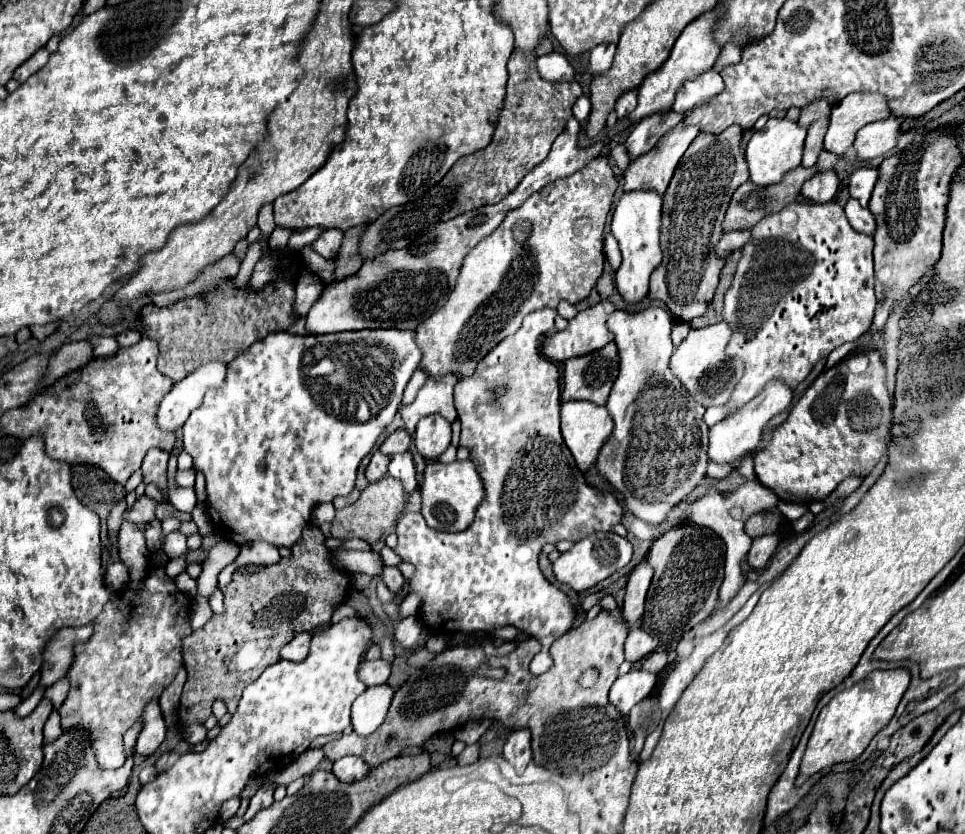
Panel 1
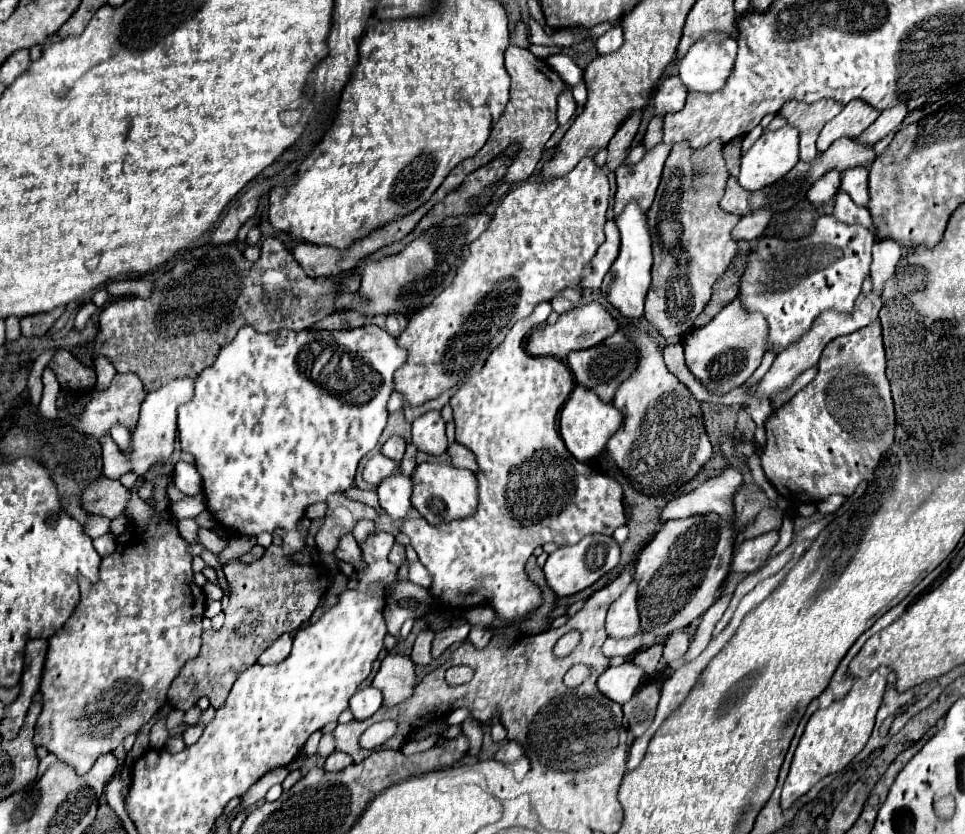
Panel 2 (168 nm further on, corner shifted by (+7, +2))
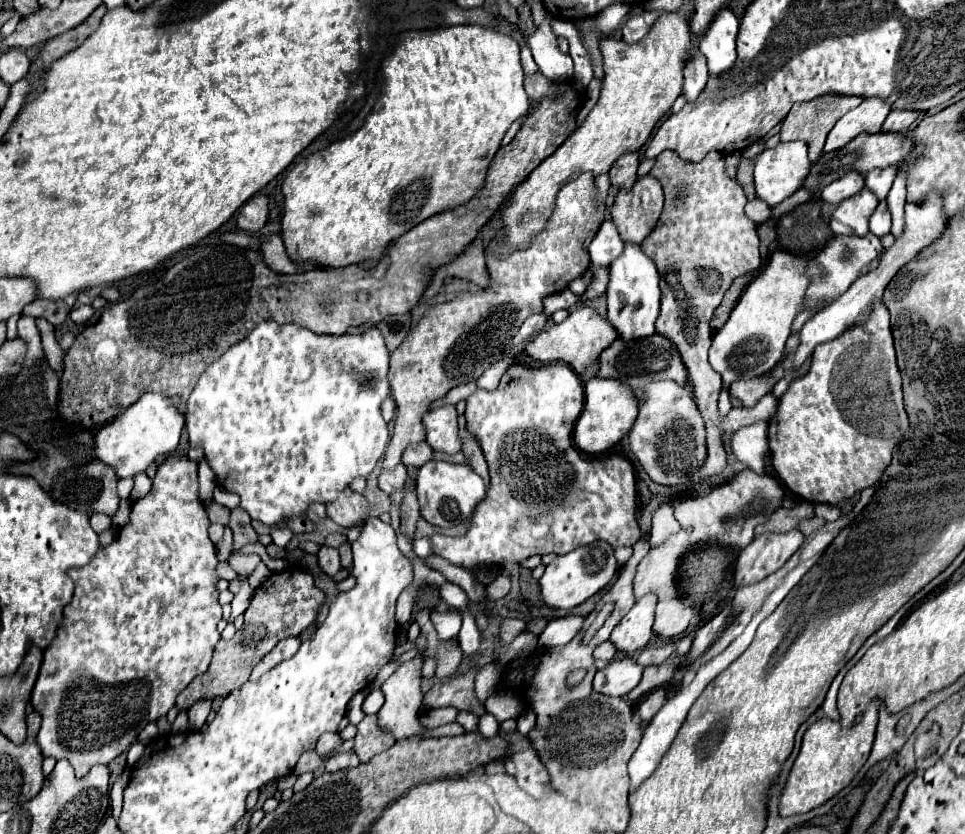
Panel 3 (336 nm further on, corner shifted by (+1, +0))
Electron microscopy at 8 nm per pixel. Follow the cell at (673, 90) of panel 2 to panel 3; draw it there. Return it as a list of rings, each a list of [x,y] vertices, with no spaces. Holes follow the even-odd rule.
[[[695,50],[691,54],[691,58],[687,60],[685,68],[683,68],[683,94],[687,96],[687,102],[695,102],[695,98],[699,96],[699,92],[705,88],[709,72],[707,72],[707,60],[703,60],[703,54],[699,50]]]

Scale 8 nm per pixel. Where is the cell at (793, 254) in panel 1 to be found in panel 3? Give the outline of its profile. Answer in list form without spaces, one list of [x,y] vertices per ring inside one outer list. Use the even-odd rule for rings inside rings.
[[[869,232],[865,236],[835,236],[835,238],[831,238],[831,242],[825,246],[825,250],[821,250],[813,258],[813,264],[809,268],[811,286],[807,290],[807,306],[805,306],[805,310],[823,308],[827,302],[839,298],[861,276],[861,268],[871,264],[875,258],[879,258],[881,252],[883,252],[881,240],[873,232]],[[821,266],[825,268],[825,276],[819,276]]]

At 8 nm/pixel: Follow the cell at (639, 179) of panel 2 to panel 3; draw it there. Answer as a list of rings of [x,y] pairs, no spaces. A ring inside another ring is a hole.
[[[649,174],[639,178],[631,192],[619,192],[611,218],[625,244],[643,242],[655,228],[663,208],[661,184]]]

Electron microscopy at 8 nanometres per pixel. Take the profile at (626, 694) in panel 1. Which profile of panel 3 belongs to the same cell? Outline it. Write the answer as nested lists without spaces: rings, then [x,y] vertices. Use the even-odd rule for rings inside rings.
[[[633,658],[611,660],[603,670],[597,670],[593,688],[605,696],[625,696],[633,690],[643,674],[643,666],[639,666]]]

